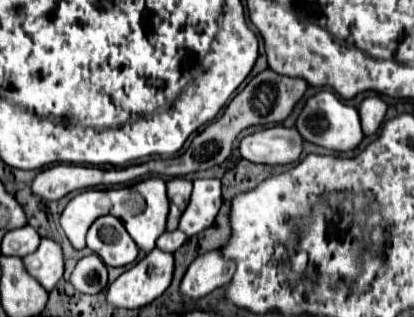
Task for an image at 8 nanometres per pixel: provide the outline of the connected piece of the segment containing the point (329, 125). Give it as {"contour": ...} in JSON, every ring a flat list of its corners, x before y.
{"contour":[[321,91,321,93,313,95,305,103,301,115,297,117,295,127,303,135,305,141,319,145,333,153,349,153,353,149,357,149,359,143,363,141,363,131,361,131,361,121,359,121,357,109,351,105,345,105,333,91]]}

